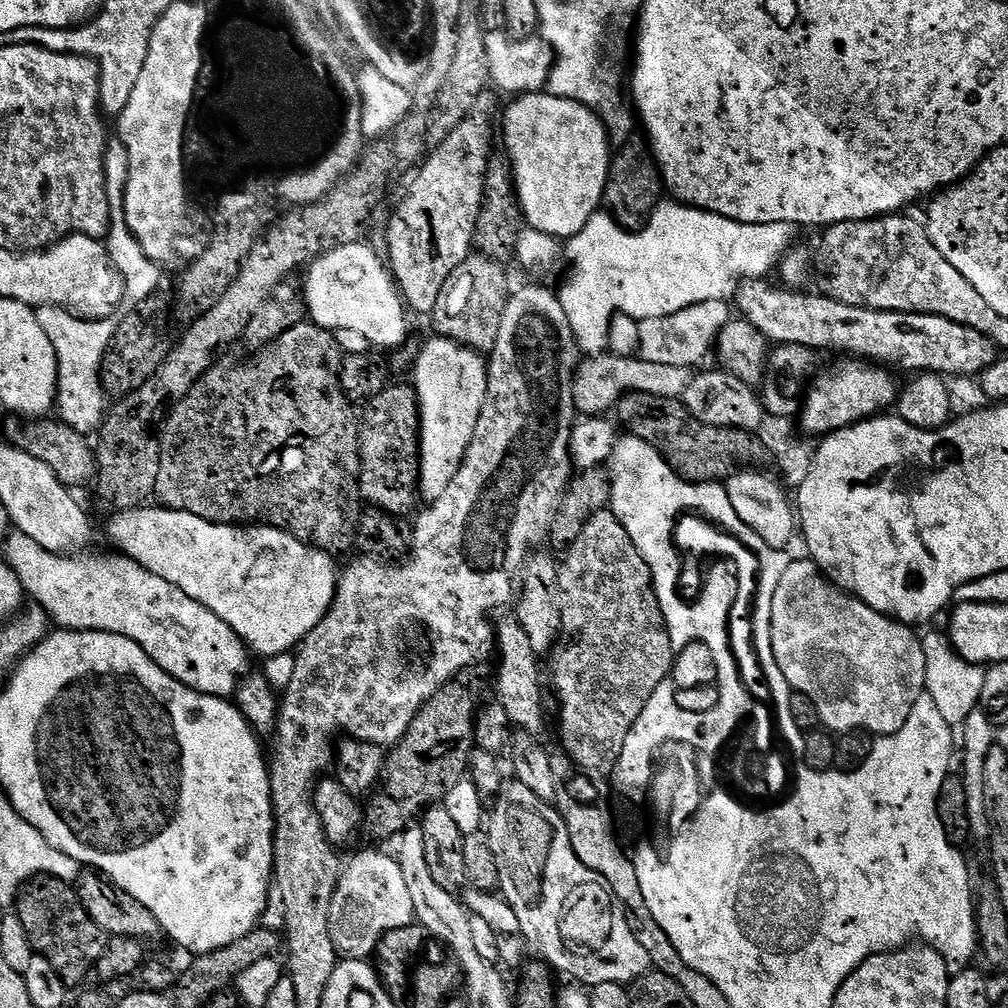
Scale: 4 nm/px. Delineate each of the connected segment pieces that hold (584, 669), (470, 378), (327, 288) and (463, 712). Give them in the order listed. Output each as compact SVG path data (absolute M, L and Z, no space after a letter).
M615 512L594 513L564 553L564 561L559 561L556 573L560 630L550 649L552 688L560 703L560 744L581 773L591 774L619 753L647 700L659 684L669 679L674 651L668 641L651 572Z
M436 336L431 339L425 342L424 349L417 354L416 369L412 372L412 380L410 379L414 400L418 405L418 492L428 502L442 495L459 470L488 389L488 370L485 357L481 353L456 344L446 337Z
M361 242L359 244L347 244L341 248L331 248L330 251L324 253L322 256L316 257L315 260L307 265L306 271L303 273L303 275L305 274L304 288L302 286L302 299L306 309L306 316L317 328L326 328L333 334L340 330L354 330L354 332L359 333L369 345L372 343L377 344L380 348L396 348L408 336L408 320L404 317L404 312L406 313L406 305L390 275L389 269L386 267L385 261L381 259L381 257L379 260L379 258L376 257L375 250L367 248L366 244L367 243Z
M464 674L451 684L444 684L421 706L406 734L387 753L382 773L384 792L377 791L367 801L368 808L366 804L363 809L363 834L372 840L399 837L408 824L425 810L439 805L447 792L461 782L468 772L479 700L479 686L472 684L468 674Z

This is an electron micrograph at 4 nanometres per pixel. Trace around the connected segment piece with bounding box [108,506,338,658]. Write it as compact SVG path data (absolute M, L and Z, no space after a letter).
M163 506L152 507L129 508L113 515L116 517L108 524L108 536L120 551L117 553L150 570L150 574L166 578L166 582L178 586L182 594L218 614L218 618L228 624L260 658L291 653L314 630L314 626L322 622L336 596L338 579L338 568L332 565L333 557L329 553L311 548L280 528L212 524L189 512L175 512L173 508Z

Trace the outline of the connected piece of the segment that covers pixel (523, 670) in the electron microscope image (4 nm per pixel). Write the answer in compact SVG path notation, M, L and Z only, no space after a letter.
M508 614L508 617L505 618L504 621L501 622L500 625L497 626L495 625L494 628L494 644L496 644L498 647L500 647L500 669L497 670L496 672L496 692L498 695L498 702L501 704L502 707L505 708L506 714L508 715L509 719L511 720L511 723L513 725L518 726L521 728L522 731L521 733L524 734L536 734L532 732L540 732L544 728L544 696L542 693L540 693L540 664L538 661L538 653L532 648L532 640L531 638L526 634L526 630L522 630L522 626L518 623L516 620L515 615Z

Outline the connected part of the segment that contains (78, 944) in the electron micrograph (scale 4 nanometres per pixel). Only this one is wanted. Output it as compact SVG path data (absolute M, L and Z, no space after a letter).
M33 876L22 885L14 901L14 914L26 930L33 953L46 959L66 985L83 985L103 952L106 933L86 914L75 887L56 876Z

